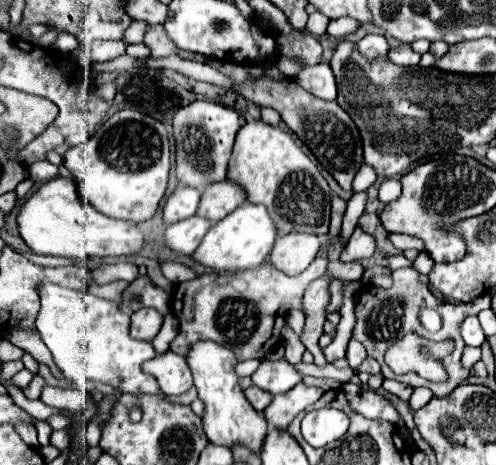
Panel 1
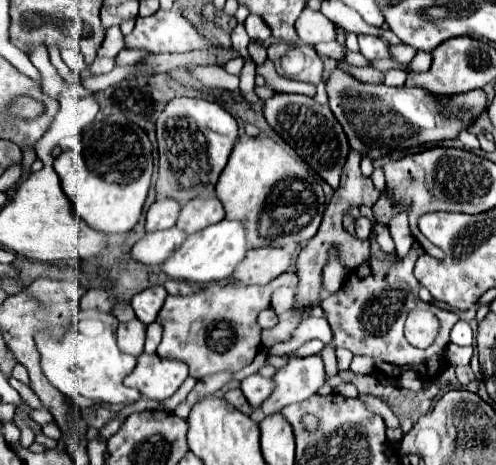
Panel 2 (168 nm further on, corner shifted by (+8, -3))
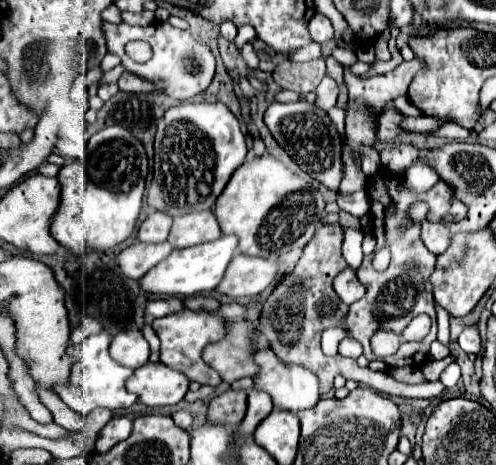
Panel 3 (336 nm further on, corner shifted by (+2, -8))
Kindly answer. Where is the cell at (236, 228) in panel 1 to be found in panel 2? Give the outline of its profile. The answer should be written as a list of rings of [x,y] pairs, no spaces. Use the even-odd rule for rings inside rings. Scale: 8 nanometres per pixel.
[[[222,219],[220,223],[206,227],[200,233],[192,233],[184,245],[174,251],[170,259],[162,263],[162,271],[172,279],[184,279],[184,281],[196,281],[196,283],[214,283],[230,279],[234,269],[240,261],[244,261],[248,253],[248,239],[246,239],[246,225],[242,221],[230,221]]]

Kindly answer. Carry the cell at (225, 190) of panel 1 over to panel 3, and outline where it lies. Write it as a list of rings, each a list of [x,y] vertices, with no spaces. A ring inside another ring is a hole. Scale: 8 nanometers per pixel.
[[[192,212],[186,216],[174,218],[174,224],[170,228],[168,242],[172,248],[188,248],[202,242],[210,242],[220,238],[220,226],[216,222],[214,212]]]

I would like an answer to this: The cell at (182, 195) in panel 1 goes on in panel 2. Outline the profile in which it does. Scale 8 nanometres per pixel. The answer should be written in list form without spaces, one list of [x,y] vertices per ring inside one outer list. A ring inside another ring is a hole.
[[[160,197],[152,203],[152,207],[146,213],[146,231],[158,231],[158,229],[170,229],[176,225],[180,213],[180,203],[170,197]]]

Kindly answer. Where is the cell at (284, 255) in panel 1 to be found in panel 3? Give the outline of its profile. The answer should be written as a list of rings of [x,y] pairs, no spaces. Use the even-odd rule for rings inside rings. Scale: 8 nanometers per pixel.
[[[234,256],[224,272],[222,282],[216,292],[232,298],[258,296],[266,290],[276,278],[278,266],[270,260],[250,258],[250,256]]]

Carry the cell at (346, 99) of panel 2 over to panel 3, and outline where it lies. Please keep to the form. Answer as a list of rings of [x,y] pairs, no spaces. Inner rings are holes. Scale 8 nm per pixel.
[[[386,108],[380,116],[378,116],[378,128],[376,128],[376,134],[380,140],[392,140],[394,136],[398,136],[402,130],[398,128],[398,122],[402,120],[404,116],[394,108]]]

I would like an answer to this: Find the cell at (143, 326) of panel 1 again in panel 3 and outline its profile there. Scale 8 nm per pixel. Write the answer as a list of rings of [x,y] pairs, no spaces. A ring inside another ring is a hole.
[[[140,330],[118,332],[114,336],[114,340],[110,342],[110,356],[118,364],[124,364],[124,366],[136,370],[148,362],[148,356],[150,356],[148,342],[144,340]]]

